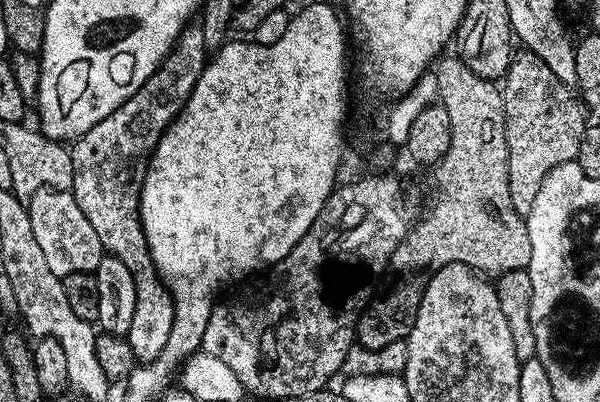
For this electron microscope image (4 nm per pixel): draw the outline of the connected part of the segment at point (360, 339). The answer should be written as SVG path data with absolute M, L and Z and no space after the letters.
M445 55L436 62L435 70L437 69L437 93L439 96L439 103L447 111L447 119L449 120L449 146L445 154L441 156L440 161L432 166L431 173L433 173L433 181L437 184L437 198L433 201L433 206L429 209L429 214L422 216L420 220L414 224L413 228L409 230L399 243L399 247L393 253L393 257L389 261L388 272L393 273L393 278L389 281L389 286L378 292L376 296L370 300L369 304L365 306L361 318L357 320L357 336L355 338L356 344L361 345L367 349L381 349L387 347L389 343L396 341L404 341L408 338L411 327L415 323L415 315L419 311L419 303L425 294L425 282L430 274L438 273L443 267L447 267L451 263L459 263L465 265L474 271L486 271L485 269L494 269L494 274L500 275L507 271L515 271L516 269L528 270L529 260L531 259L531 239L527 235L527 227L525 226L525 217L515 211L515 207L511 203L511 193L507 187L507 133L505 131L505 95L504 92L494 82L483 79L479 75L475 75L475 71L471 71L471 67L467 67L467 63L463 63L460 56Z

